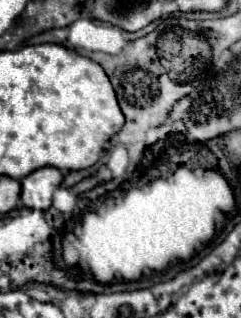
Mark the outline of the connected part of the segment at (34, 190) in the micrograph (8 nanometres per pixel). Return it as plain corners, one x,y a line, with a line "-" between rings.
43,167
33,171
31,175
27,175
21,185
21,201
25,207
29,209
41,209
47,211
51,207
53,201
53,193
55,189
61,185
63,181
63,173
55,167

